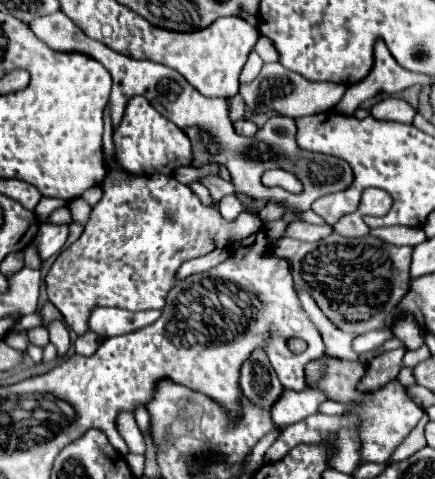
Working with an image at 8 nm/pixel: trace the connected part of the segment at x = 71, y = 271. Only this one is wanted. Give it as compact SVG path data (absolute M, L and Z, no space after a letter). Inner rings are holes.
M109 170L101 184L103 198L91 210L85 230L77 242L65 248L45 276L49 300L65 316L65 322L77 334L85 334L91 312L99 306L117 306L123 310L161 310L167 292L175 284L175 272L185 260L203 256L215 248L227 248L235 240L243 240L261 228L261 220L251 214L241 214L235 222L223 220L219 210L201 204L189 186L177 182L173 176L127 176L125 172Z

